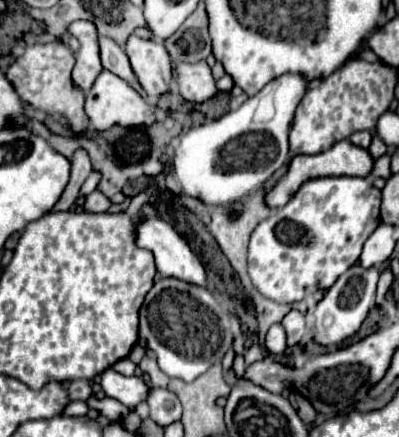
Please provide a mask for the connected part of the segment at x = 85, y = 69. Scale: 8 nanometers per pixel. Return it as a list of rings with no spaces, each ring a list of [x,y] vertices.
[[[83,19],[71,23],[69,31],[79,41],[79,51],[75,53],[77,61],[75,61],[75,67],[73,67],[73,73],[71,73],[71,81],[83,93],[89,93],[95,77],[101,71],[99,33],[97,33],[93,21],[83,21]]]

